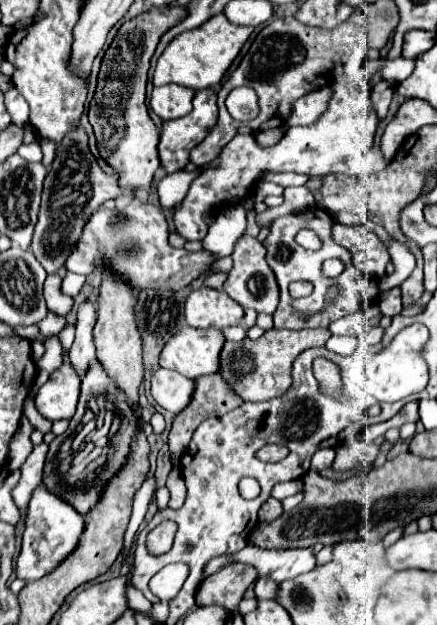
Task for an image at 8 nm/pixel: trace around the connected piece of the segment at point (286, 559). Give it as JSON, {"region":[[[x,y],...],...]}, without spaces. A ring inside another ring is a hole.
{"region":[[[247,545],[233,557],[213,559],[211,565],[207,565],[205,569],[205,577],[221,569],[221,565],[233,563],[235,559],[253,565],[259,571],[259,577],[269,577],[277,583],[283,583],[285,579],[295,579],[297,575],[303,575],[305,571],[317,567],[313,549],[261,549],[255,545]]]}

